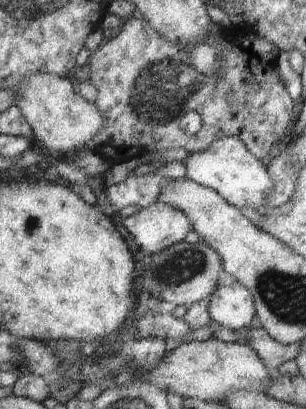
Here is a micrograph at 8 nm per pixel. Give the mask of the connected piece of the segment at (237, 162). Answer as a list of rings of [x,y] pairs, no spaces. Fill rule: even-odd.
[[[228,135],[222,138],[217,138],[201,151],[189,151],[186,158],[181,160],[184,170],[186,170],[184,178],[197,182],[202,186],[207,186],[218,193],[231,207],[251,207],[263,206],[265,196],[271,189],[271,180],[266,172],[265,166],[245,147],[245,144],[235,136]]]

